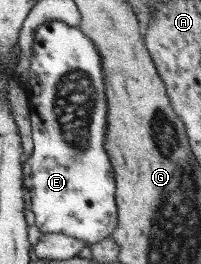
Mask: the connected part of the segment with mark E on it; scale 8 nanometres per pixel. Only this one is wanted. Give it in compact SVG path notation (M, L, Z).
M46 21L34 33L30 77L24 85L31 103L35 151L24 164L25 187L29 189L35 225L42 234L59 233L78 237L91 245L112 237L119 225L117 177L107 150L109 97L105 65L98 46L79 26L65 21Z

